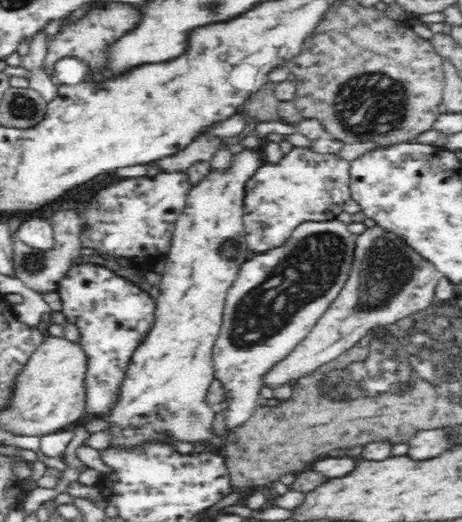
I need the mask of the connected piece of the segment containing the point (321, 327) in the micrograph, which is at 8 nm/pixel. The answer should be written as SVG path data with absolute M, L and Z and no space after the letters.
M378 224L368 227L356 237L353 261L342 290L303 343L268 372L264 386L274 389L298 380L342 355L362 337L369 337L375 327L394 327L397 320L428 308L434 303L440 277L436 265L408 246L400 235Z

